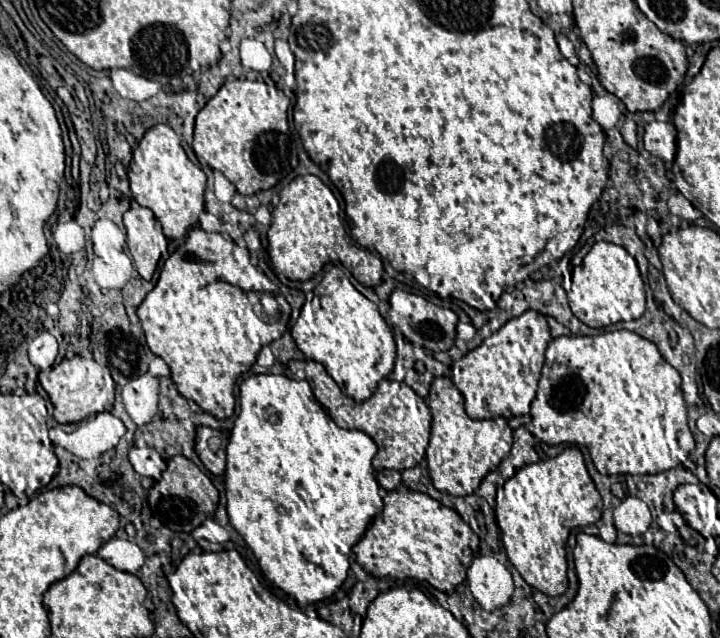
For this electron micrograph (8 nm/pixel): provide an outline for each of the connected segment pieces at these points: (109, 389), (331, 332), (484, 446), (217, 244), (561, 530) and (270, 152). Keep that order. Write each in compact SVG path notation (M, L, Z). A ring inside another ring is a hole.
M73 356L69 360L61 360L51 370L39 372L39 382L43 390L49 394L49 400L55 408L53 418L59 424L75 424L85 420L89 414L97 414L113 408L115 382L111 380L111 374L103 366L95 364L93 358Z
M335 264L327 266L321 284L307 292L307 302L296 322L291 326L291 335L299 350L307 358L325 366L327 374L337 382L345 396L355 402L367 400L377 384L387 378L395 364L395 340L391 328L381 318L377 304L367 300L349 282L343 270Z
M435 378L429 390L429 408L433 414L431 440L427 446L427 470L433 486L443 494L467 496L473 494L481 480L499 466L503 456L513 446L513 430L505 418L473 420L465 414L463 396L451 378Z
M193 228L185 244L181 244L163 264L159 280L137 308L137 316L141 320L147 346L155 356L167 362L167 366L171 368L171 378L179 388L179 394L195 402L201 410L213 414L217 420L225 420L233 416L237 378L253 366L259 350L265 344L281 338L287 328L291 308L281 296L279 288L249 262L247 248L239 248L231 238L225 238L223 234L209 234L199 228ZM263 292L271 292L277 298L277 322L263 322L255 314L255 304L259 304Z
M567 448L555 458L519 468L503 485L504 497L495 497L495 519L507 558L521 578L547 596L567 590L565 544L571 528L601 518L603 500L587 474L579 448Z
M229 78L219 92L199 110L195 118L195 156L201 164L219 170L239 194L251 196L259 190L269 190L281 182L293 168L293 148L289 148L289 124L287 124L289 98L275 86L267 86L263 80Z

